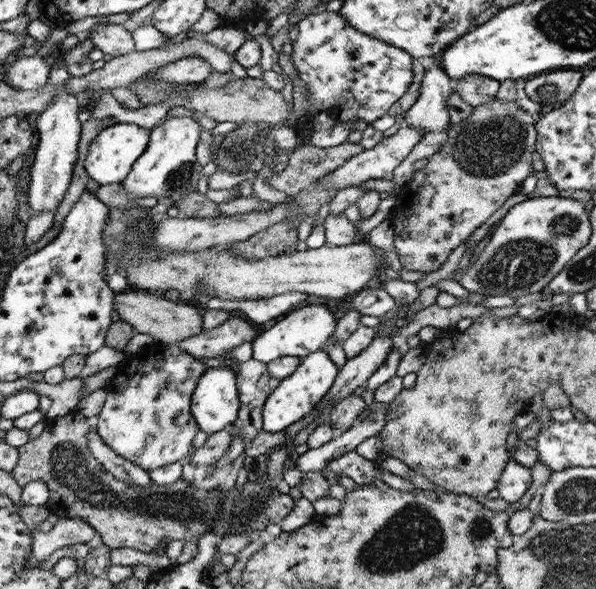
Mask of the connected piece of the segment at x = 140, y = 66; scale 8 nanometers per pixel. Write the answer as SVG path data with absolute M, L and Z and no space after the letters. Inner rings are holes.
M200 30L197 36L194 38L186 38L181 43L175 45L167 45L163 48L151 49L147 51L136 51L129 54L125 54L116 58L112 58L110 61L102 62L97 65L91 74L85 75L85 77L72 77L69 79L68 83L65 83L65 90L71 92L71 94L77 96L78 93L89 88L93 91L101 91L105 89L113 89L114 87L128 87L133 81L139 79L143 75L149 73L149 71L155 71L157 68L177 61L185 56L201 56L201 58L208 60L214 71L220 72L222 76L227 76L231 78L228 73L228 64L231 63L232 57L223 49L212 47L205 41L203 37L203 31Z

